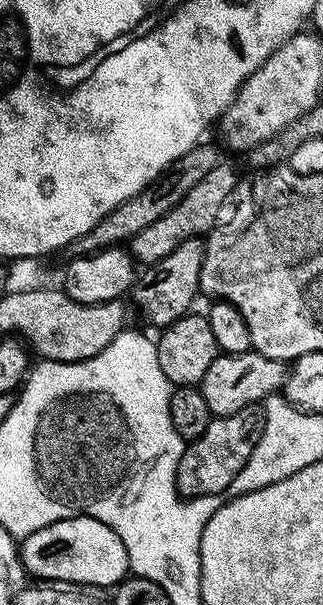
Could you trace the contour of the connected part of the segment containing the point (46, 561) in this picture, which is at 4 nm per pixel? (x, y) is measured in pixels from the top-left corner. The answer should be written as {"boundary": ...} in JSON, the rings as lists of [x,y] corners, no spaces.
{"boundary":[[[87,515],[62,519],[21,540],[20,558],[27,576],[38,581],[59,579],[69,583],[84,583],[95,589],[113,588],[127,578],[130,571],[124,541],[116,537],[108,525]]]}

